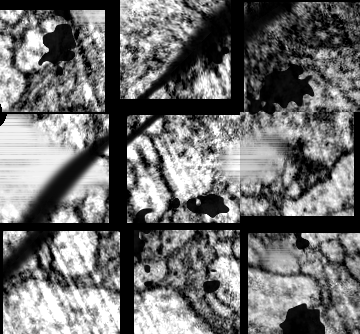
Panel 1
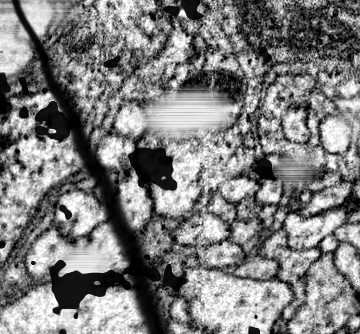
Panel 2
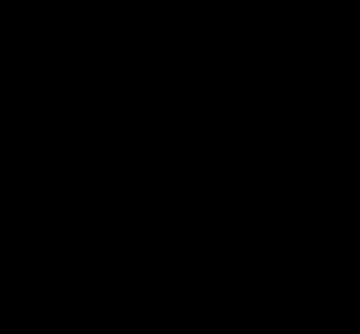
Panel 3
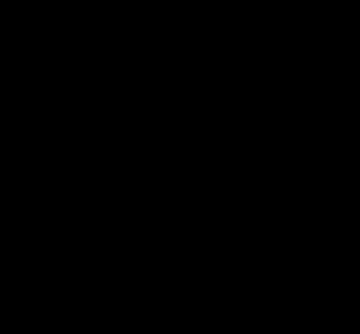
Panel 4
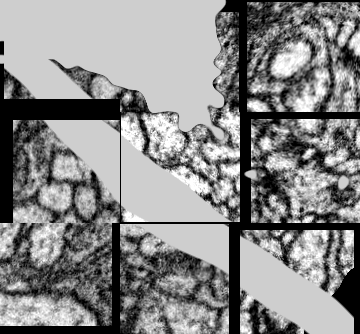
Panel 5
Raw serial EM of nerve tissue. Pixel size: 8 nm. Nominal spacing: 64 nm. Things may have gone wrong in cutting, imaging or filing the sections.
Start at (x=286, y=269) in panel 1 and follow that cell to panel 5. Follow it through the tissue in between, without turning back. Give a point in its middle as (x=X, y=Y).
(x=179, y=283)

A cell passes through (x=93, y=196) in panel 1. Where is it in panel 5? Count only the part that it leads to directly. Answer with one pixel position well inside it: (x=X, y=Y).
(x=86, y=199)

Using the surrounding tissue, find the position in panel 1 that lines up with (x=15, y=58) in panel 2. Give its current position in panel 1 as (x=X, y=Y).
(x=6, y=89)

